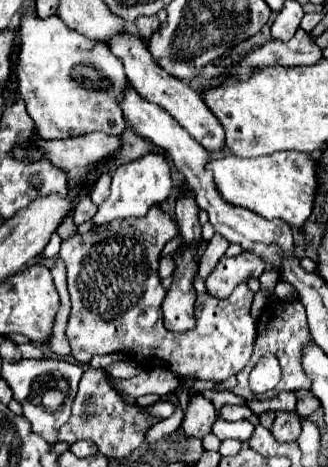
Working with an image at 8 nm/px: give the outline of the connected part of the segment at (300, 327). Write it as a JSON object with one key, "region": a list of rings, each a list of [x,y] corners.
{"region":[[[300,299],[294,301],[272,301],[266,303],[258,323],[256,323],[256,341],[254,341],[254,353],[248,361],[248,365],[238,373],[238,383],[234,387],[234,393],[242,399],[250,399],[256,397],[249,388],[249,375],[254,366],[257,364],[258,359],[264,353],[274,353],[282,365],[282,379],[276,385],[276,389],[272,389],[270,393],[258,395],[260,399],[272,399],[274,395],[278,395],[280,391],[300,391],[300,389],[310,389],[312,381],[308,379],[308,375],[302,369],[302,349],[308,345],[310,341],[310,333],[308,333],[308,323],[306,323],[306,311],[304,305],[300,303]]]}

